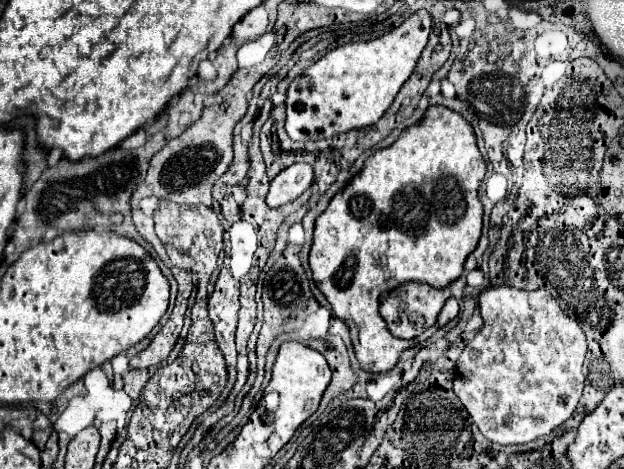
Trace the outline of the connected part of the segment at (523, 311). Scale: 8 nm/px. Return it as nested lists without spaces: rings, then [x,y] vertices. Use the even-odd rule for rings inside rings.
[[[490,286],[478,296],[484,326],[466,344],[454,378],[454,394],[460,398],[480,432],[496,444],[526,444],[550,434],[566,422],[578,406],[584,388],[586,336],[576,318],[562,312],[548,290],[518,290],[512,286]]]

